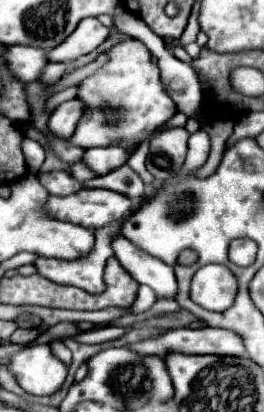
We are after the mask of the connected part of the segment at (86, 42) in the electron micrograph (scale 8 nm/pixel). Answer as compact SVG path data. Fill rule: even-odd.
M85 18L81 20L81 24L75 28L73 34L69 34L59 46L47 52L47 60L49 62L73 62L79 56L95 50L107 36L109 36L107 26L103 26L97 18Z

